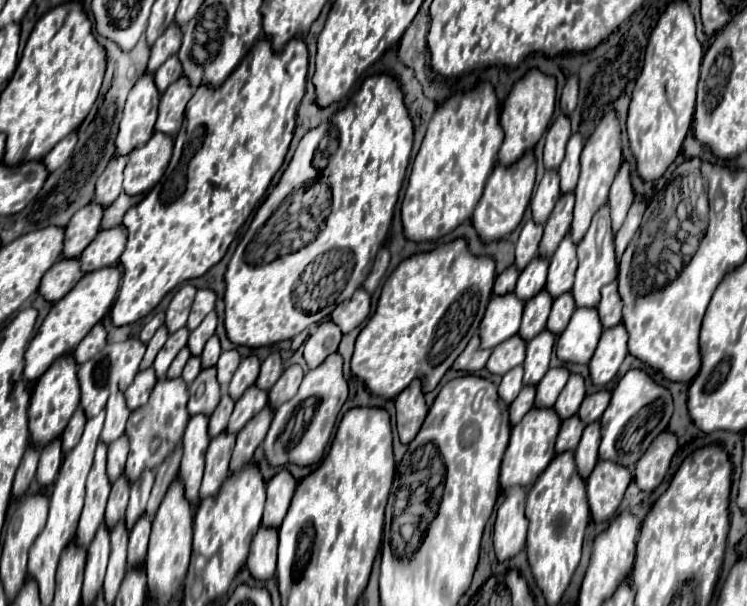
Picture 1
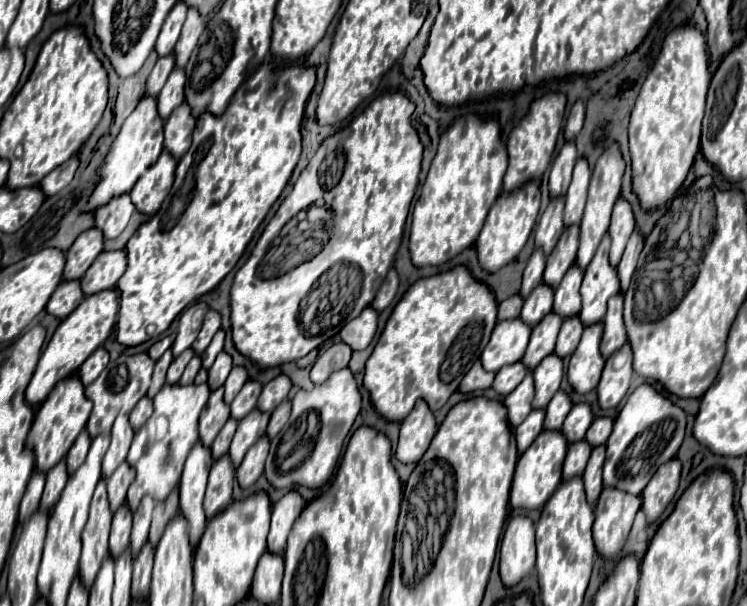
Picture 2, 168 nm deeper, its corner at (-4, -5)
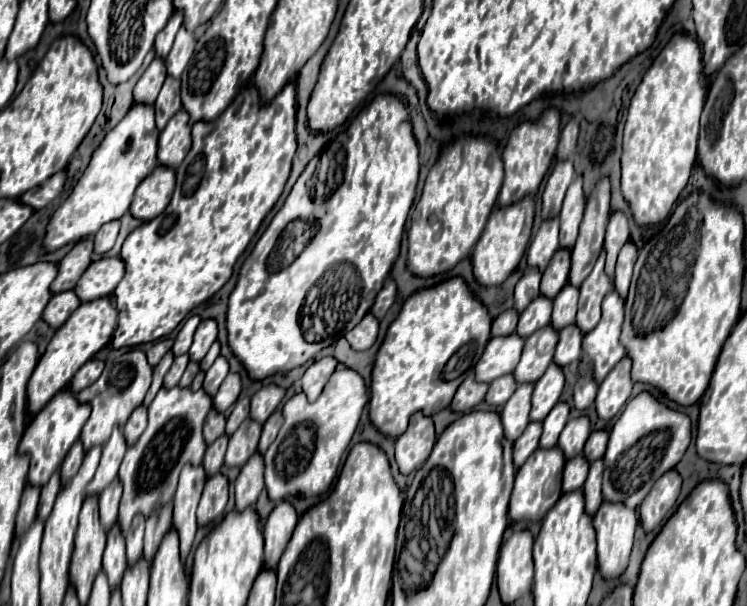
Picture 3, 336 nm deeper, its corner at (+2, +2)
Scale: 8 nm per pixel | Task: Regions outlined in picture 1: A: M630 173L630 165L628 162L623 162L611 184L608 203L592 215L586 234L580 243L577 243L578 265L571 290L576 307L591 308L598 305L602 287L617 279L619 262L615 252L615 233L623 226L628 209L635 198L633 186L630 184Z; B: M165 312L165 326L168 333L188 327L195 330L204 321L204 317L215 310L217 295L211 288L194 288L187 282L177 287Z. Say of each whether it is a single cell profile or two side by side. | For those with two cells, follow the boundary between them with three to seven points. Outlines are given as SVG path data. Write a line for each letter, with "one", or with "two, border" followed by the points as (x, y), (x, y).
A: two, border (608, 203), (610, 226), (614, 233)
B: two, border (197, 290), (189, 309), (186, 325)

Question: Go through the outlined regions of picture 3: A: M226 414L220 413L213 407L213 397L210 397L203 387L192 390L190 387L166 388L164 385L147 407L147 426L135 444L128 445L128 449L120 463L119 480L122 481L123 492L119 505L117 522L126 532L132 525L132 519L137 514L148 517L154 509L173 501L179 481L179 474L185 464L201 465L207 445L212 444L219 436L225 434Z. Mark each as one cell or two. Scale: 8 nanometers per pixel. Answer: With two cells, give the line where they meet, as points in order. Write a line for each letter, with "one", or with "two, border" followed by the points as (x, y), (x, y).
A: two, border (213, 407), (205, 415), (202, 425), (202, 437), (206, 445)

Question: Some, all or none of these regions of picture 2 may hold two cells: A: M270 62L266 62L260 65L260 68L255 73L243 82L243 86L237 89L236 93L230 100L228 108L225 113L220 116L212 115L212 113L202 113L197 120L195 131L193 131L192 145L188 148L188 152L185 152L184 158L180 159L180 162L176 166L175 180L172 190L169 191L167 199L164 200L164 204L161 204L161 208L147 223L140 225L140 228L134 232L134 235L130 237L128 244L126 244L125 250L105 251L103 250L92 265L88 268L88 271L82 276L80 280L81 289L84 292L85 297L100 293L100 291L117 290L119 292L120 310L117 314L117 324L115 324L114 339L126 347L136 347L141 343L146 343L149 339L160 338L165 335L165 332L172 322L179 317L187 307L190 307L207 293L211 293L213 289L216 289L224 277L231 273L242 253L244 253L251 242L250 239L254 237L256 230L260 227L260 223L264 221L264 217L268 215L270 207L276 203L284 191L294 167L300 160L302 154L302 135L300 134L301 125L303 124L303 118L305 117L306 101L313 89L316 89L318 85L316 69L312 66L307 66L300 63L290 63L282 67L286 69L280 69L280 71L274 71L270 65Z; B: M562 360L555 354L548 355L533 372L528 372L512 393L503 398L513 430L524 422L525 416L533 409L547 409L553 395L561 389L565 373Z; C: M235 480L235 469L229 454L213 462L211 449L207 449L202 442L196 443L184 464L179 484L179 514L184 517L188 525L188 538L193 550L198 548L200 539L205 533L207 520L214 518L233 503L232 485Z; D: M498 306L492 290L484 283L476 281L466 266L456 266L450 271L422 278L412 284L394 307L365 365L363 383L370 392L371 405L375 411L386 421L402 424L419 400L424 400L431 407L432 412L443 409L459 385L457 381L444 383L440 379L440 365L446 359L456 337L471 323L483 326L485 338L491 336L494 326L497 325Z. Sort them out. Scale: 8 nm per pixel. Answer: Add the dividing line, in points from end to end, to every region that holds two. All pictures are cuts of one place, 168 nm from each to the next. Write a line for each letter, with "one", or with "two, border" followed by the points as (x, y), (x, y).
A: two, border (125, 250), (127, 265), (117, 281), (116, 288)
B: two, border (532, 372), (534, 392), (530, 404), (533, 408)
C: two, border (213, 462), (209, 468), (202, 502), (207, 519)
D: one

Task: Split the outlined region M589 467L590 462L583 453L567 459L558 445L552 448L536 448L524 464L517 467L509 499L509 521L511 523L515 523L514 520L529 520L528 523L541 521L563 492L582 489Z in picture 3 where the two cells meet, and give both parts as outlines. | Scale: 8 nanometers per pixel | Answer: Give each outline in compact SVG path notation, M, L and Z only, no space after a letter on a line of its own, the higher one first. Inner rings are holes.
M558 445L552 448L538 447L522 466L517 467L508 508L511 523L515 523L514 520L529 520L528 523L531 523L543 519L563 493L562 473L566 459Z
M583 453L566 459L562 473L563 492L573 492L574 490L582 489L589 467L590 462L586 460Z

